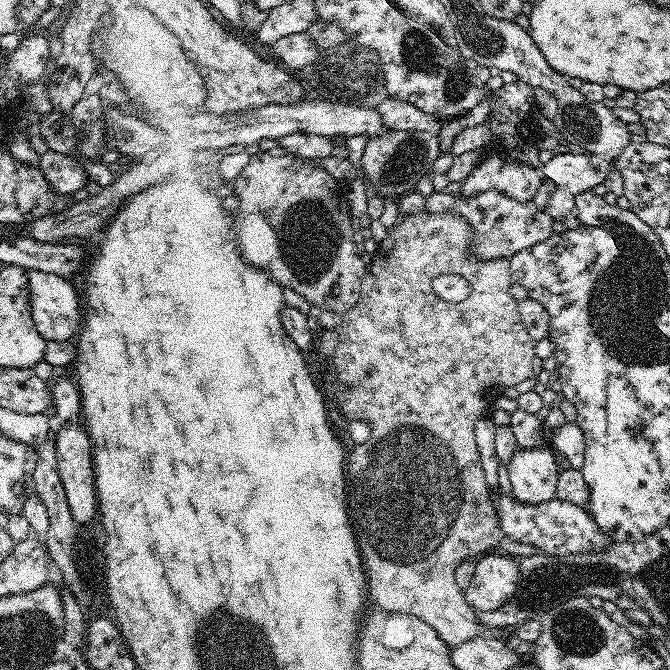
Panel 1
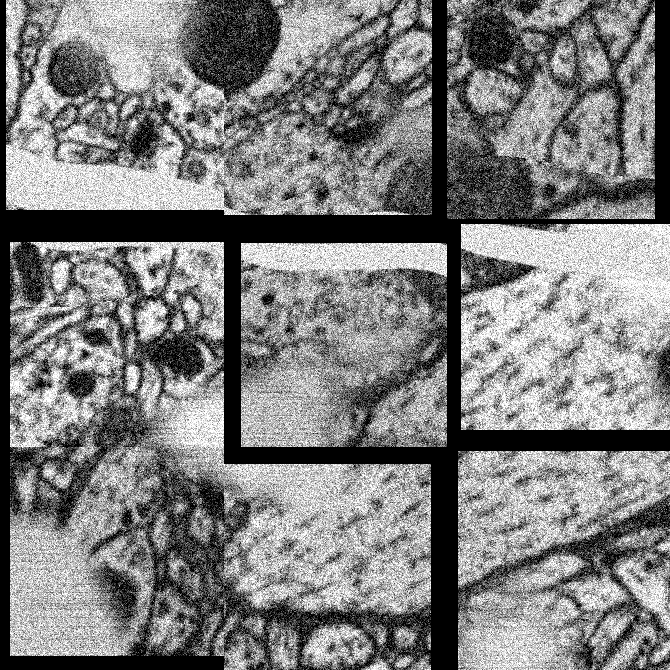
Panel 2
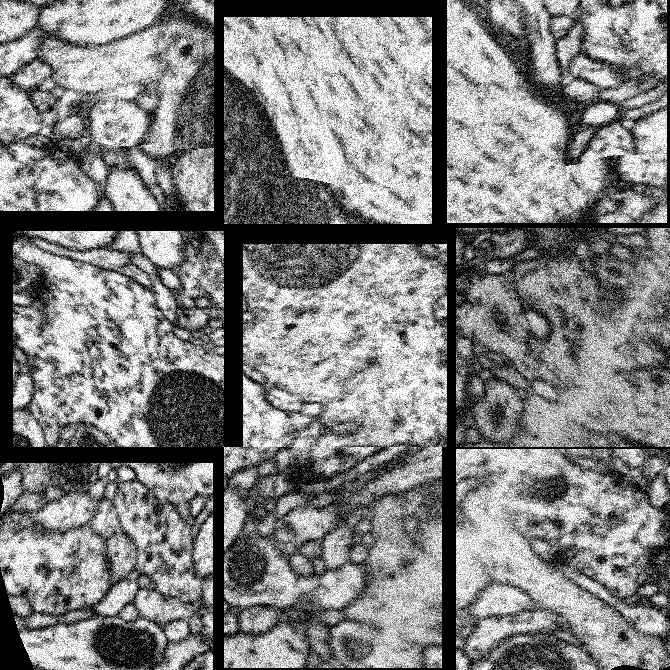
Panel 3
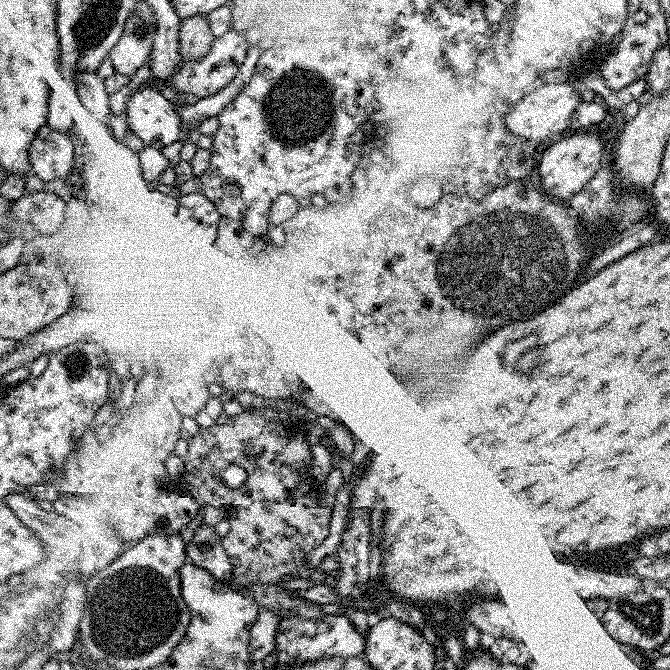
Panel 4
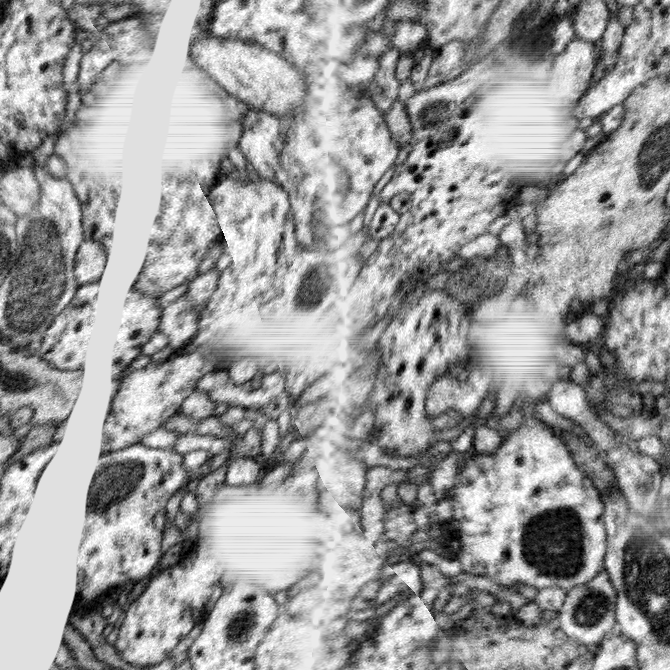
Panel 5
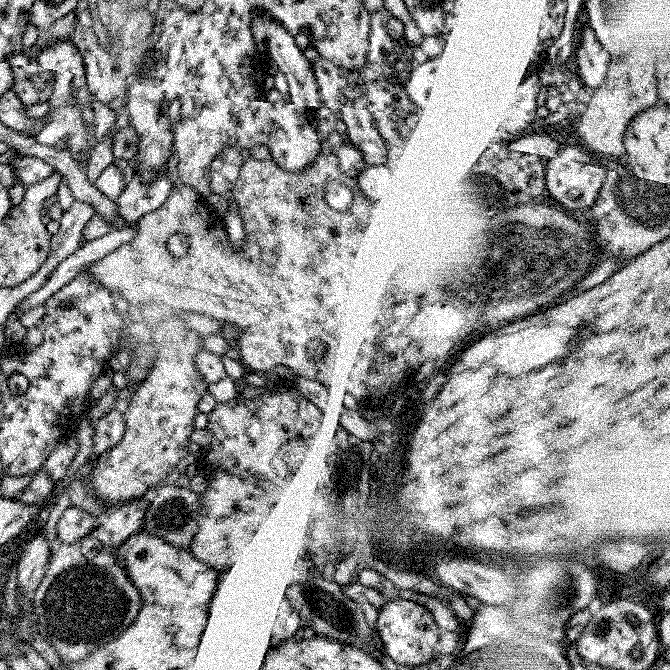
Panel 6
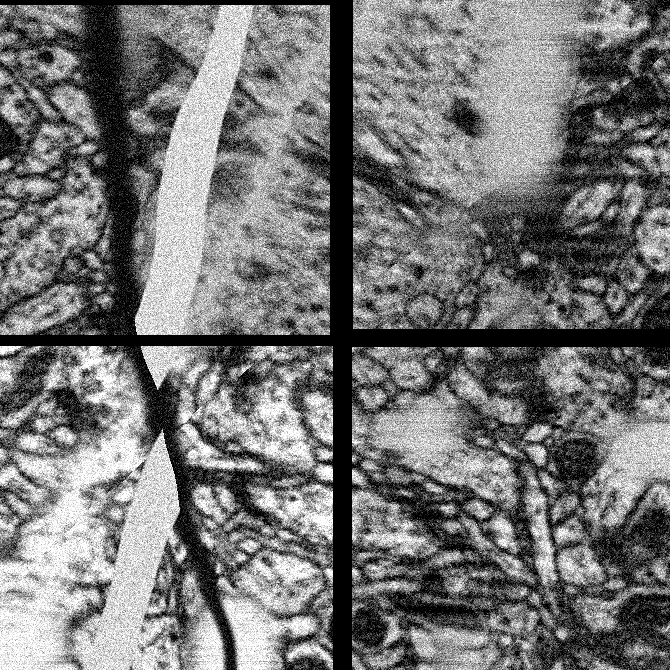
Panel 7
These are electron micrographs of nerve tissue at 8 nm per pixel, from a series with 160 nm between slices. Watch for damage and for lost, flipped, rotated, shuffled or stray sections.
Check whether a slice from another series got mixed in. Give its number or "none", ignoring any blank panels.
5

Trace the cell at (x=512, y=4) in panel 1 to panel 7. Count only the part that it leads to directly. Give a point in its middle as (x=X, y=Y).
(x=285, y=582)

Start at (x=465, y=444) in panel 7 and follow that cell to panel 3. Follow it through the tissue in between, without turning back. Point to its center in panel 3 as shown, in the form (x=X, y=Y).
(x=657, y=410)

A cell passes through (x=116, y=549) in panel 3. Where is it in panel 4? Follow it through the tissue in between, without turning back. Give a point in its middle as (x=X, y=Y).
(x=197, y=37)

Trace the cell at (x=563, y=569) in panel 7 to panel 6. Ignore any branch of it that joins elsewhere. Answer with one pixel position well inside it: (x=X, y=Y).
(x=37, y=555)

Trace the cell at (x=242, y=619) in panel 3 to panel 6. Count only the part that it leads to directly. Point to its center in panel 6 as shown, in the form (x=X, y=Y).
(x=10, y=110)

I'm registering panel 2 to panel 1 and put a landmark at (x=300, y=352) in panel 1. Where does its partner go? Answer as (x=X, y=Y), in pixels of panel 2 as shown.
(x=370, y=396)

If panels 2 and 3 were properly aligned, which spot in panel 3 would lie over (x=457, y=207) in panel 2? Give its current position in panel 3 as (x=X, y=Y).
(x=275, y=212)

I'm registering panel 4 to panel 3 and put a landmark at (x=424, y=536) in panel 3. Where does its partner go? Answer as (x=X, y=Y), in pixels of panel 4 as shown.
(x=64, y=321)

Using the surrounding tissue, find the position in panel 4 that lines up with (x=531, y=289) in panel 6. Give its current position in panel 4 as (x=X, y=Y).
(x=520, y=294)

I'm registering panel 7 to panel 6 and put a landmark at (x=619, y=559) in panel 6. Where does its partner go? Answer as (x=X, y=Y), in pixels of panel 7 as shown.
(x=581, y=63)

